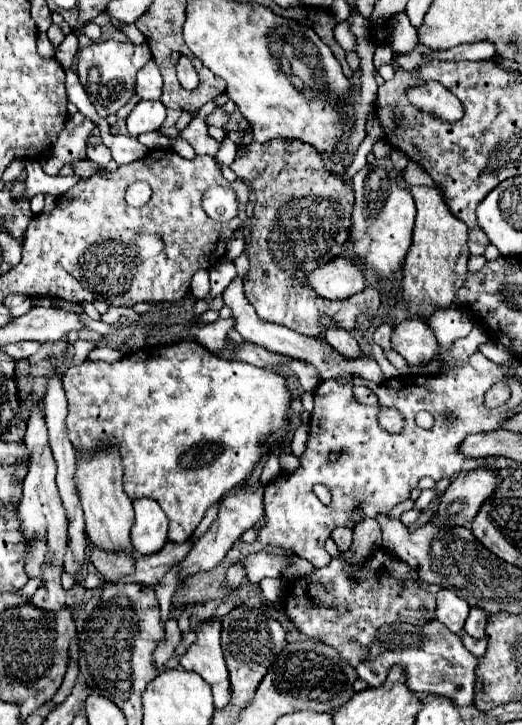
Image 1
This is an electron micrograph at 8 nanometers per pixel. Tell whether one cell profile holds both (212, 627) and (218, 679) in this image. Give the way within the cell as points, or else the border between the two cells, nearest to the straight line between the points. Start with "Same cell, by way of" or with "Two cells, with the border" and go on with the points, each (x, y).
Same cell, by way of (213, 653)

